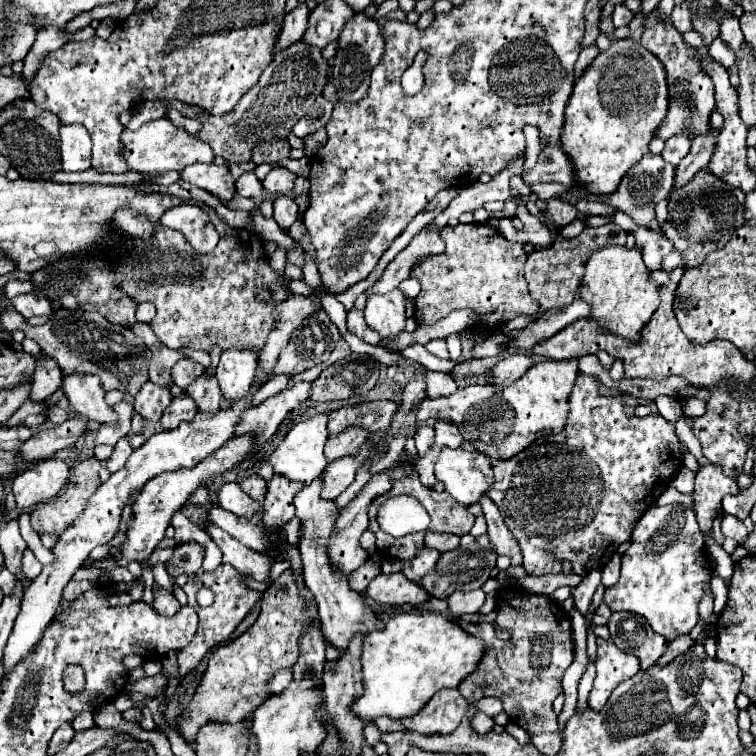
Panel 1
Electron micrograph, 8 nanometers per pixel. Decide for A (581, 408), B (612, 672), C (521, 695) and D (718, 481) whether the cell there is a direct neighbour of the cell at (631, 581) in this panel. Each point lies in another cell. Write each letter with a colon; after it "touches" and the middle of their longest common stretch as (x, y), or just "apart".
A: touches (645, 510)
B: apart
C: apart
D: touches (697, 522)

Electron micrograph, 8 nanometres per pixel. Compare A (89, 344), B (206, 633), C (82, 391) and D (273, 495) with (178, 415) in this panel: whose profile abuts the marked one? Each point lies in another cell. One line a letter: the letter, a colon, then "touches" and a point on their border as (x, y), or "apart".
A: apart
B: apart
C: apart
D: apart

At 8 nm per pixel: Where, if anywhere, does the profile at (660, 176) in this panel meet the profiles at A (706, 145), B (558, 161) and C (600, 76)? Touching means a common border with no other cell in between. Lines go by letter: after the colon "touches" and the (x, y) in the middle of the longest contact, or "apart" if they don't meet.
A: touches (674, 175)
B: apart
C: touches (629, 170)

